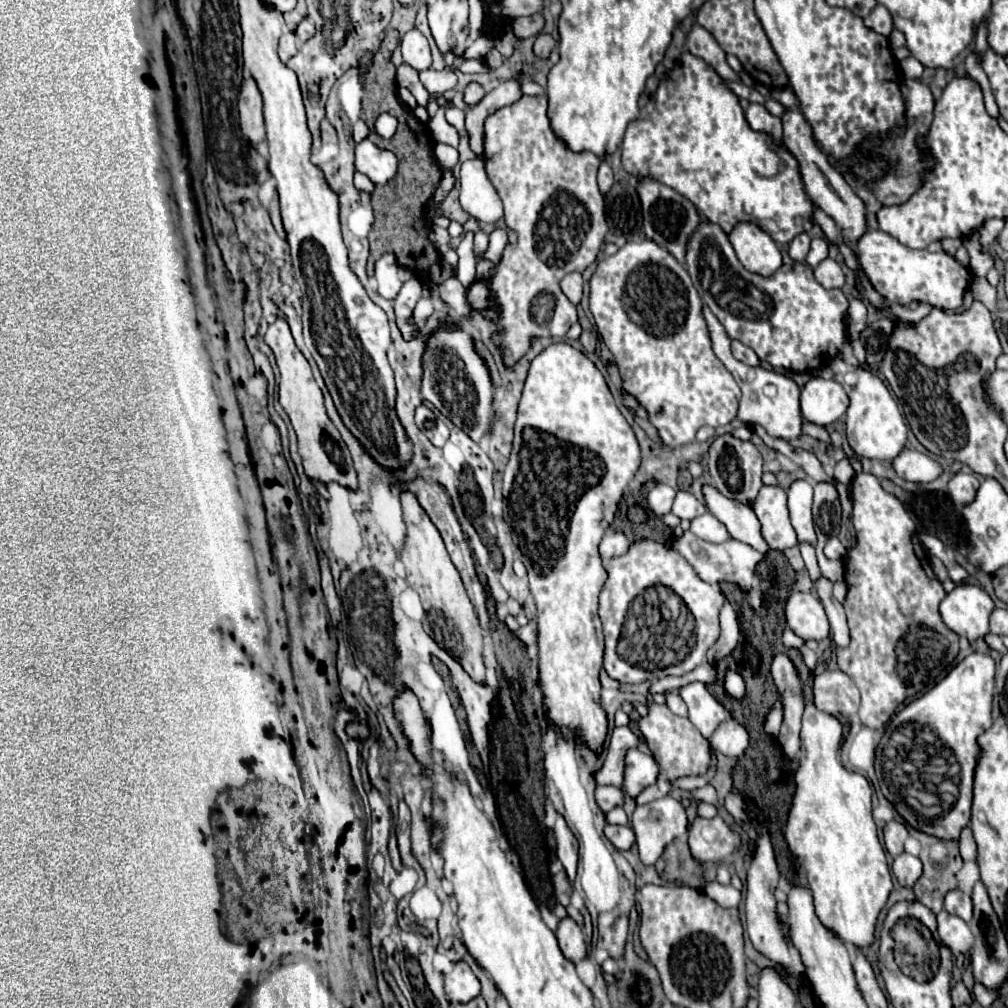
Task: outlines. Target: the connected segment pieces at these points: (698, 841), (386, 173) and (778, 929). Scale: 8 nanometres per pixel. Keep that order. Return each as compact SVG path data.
M696 818L690 824L690 838L688 838L692 856L700 862L718 862L728 856L732 856L740 844L742 838L738 832L734 832L726 822L722 824L720 818Z
M366 138L356 144L356 170L366 174L374 184L386 184L398 172L398 158Z
M758 842L758 850L756 850L756 856L754 856L754 860L748 868L748 880L746 880L746 932L748 932L752 946L762 956L766 956L776 966L780 966L786 974L802 976L804 974L804 962L800 960L800 952L796 952L796 948L790 940L788 924L776 912L774 888L778 884L778 878L780 878L780 872L778 872L776 860L774 860L772 844L770 842Z

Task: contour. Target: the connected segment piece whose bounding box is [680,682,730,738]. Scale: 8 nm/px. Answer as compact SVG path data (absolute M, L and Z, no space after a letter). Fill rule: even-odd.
M692 682L680 690L680 696L684 698L688 706L688 718L690 722L700 730L704 738L710 738L714 730L730 718L730 712L706 690L702 682Z

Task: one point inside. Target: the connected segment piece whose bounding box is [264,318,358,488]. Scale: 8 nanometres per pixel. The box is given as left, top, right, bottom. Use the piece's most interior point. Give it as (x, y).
(325, 457)

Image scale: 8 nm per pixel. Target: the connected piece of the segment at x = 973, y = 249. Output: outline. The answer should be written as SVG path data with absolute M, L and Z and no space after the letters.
M976 232L964 240L964 246L966 246L968 252L970 252L970 268L972 268L972 272L974 272L978 278L984 278L986 272L994 266L992 256L982 252L982 246L980 246L980 242L978 242L978 234L976 234Z

